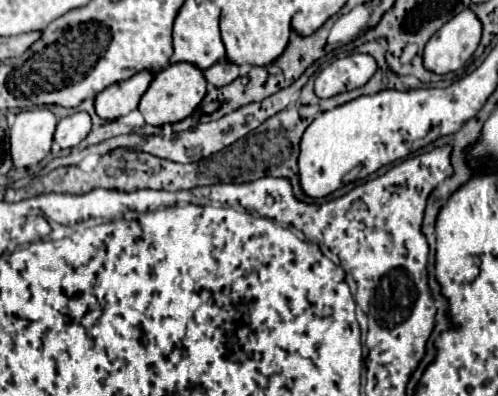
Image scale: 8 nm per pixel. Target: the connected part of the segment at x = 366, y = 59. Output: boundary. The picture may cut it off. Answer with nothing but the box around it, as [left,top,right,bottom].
[316,54,376,98]

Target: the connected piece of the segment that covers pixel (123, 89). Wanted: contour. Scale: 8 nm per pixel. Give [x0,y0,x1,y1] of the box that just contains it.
[94,70,154,120]

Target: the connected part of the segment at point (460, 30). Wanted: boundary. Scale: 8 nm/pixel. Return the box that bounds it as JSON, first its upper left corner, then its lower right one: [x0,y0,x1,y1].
[424,10,482,74]

